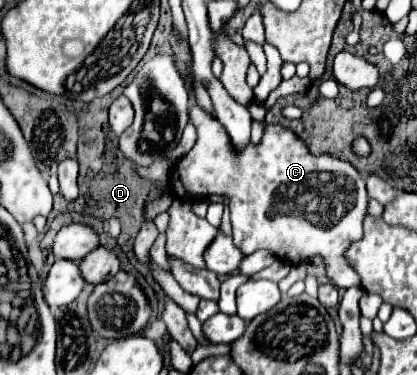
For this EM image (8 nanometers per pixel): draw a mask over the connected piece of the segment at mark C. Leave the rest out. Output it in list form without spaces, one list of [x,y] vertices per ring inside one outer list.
[[[190,106],[190,122],[196,128],[198,140],[194,148],[176,164],[170,188],[178,198],[196,198],[210,194],[224,194],[232,206],[232,232],[234,244],[244,252],[252,254],[260,248],[272,250],[280,260],[288,260],[292,264],[300,264],[314,254],[320,254],[326,260],[326,276],[338,288],[360,286],[360,278],[344,260],[344,250],[350,242],[362,238],[362,220],[366,216],[368,194],[364,186],[364,176],[348,162],[340,160],[332,154],[312,154],[304,140],[300,140],[292,130],[280,124],[266,124],[264,136],[258,144],[248,142],[242,150],[238,150],[226,132],[226,128],[202,106]]]

